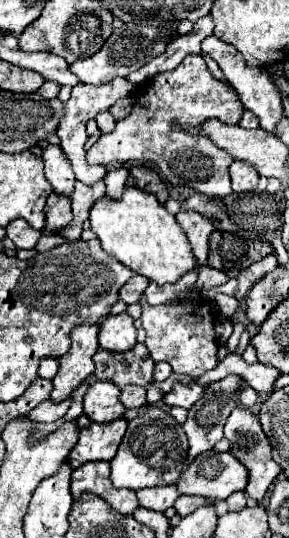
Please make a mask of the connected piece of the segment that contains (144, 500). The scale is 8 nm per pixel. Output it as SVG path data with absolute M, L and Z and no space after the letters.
M165 485L165 487L147 487L147 489L139 489L137 491L137 499L139 505L151 511L165 511L169 507L173 507L175 499L179 497L175 485Z

